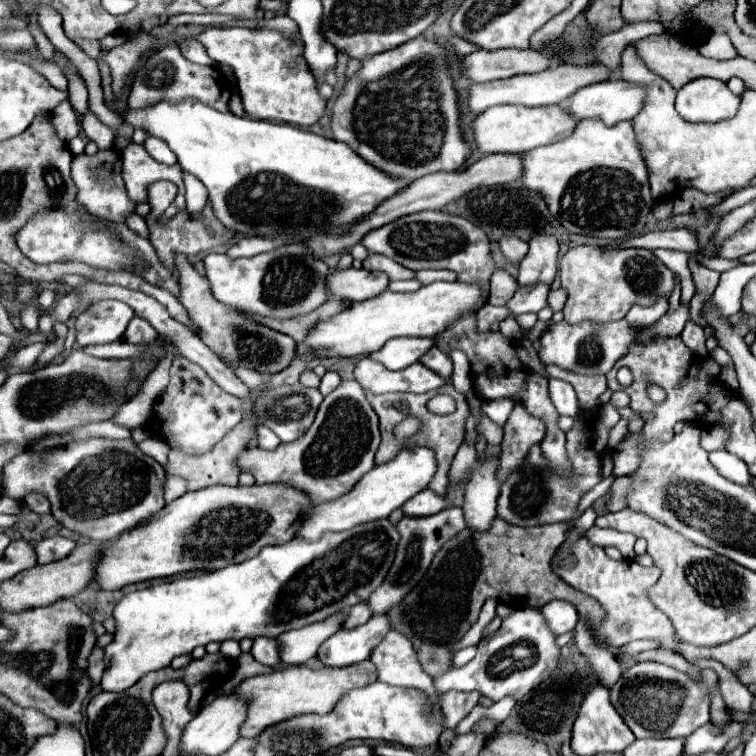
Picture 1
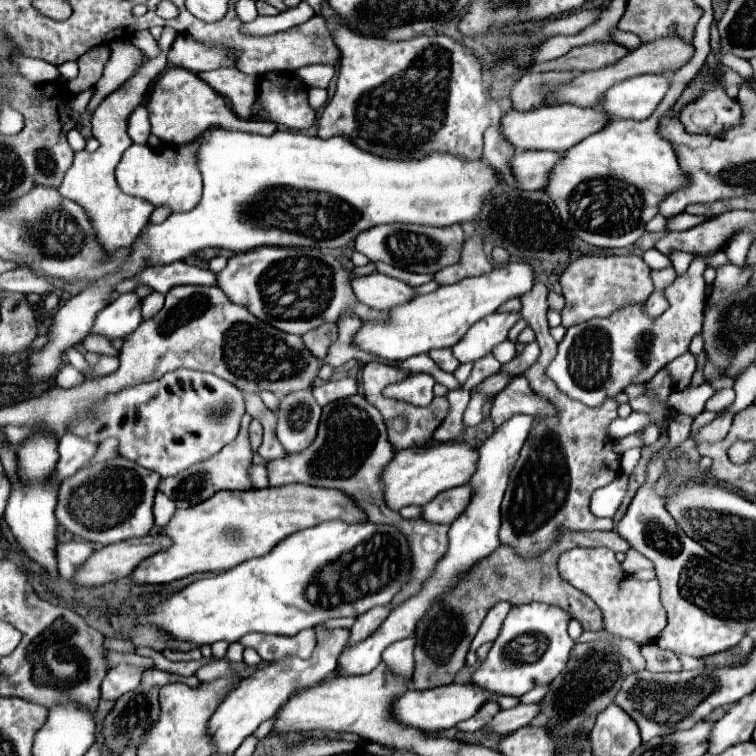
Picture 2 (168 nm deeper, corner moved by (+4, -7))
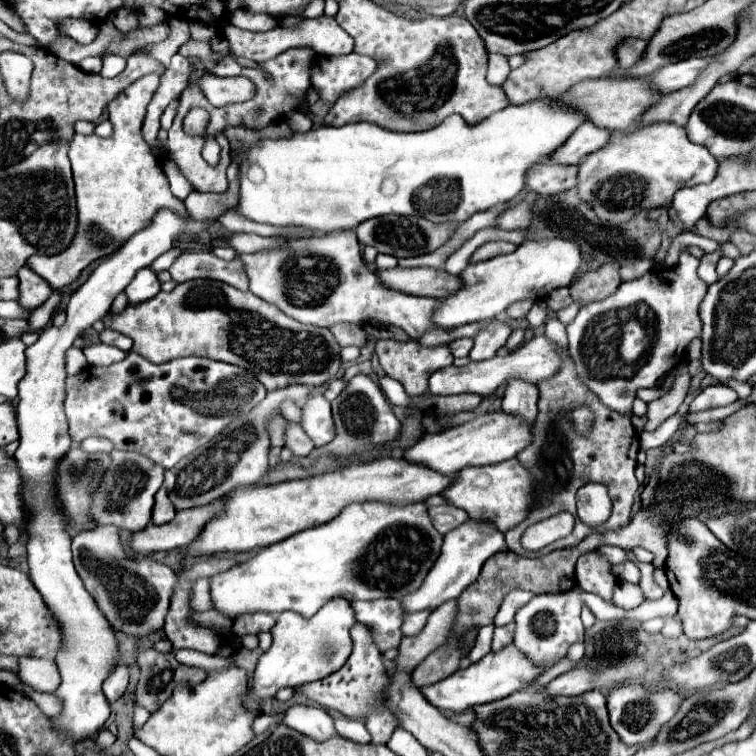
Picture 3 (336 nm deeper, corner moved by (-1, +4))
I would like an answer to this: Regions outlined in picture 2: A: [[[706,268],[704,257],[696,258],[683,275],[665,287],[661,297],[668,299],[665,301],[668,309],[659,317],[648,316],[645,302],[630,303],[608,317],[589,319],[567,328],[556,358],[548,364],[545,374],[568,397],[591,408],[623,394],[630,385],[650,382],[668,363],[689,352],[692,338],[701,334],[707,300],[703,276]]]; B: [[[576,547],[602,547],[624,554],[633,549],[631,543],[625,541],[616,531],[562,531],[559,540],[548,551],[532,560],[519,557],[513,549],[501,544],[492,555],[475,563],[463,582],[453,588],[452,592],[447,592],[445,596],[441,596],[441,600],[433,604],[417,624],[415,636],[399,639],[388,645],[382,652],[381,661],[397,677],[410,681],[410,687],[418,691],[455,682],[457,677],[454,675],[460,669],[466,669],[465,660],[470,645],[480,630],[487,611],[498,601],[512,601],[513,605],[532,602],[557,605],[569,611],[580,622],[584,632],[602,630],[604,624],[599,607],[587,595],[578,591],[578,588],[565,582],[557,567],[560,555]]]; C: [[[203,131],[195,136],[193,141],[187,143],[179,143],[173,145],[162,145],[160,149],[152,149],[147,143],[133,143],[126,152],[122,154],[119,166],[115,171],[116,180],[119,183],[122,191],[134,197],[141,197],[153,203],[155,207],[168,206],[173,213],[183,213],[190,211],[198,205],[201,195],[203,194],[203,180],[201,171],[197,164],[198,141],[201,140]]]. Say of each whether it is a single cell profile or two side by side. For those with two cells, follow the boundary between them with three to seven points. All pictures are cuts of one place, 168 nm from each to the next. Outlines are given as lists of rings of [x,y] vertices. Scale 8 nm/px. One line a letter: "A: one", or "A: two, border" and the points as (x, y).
A: one
B: two, border (415, 636), (416, 641), (412, 652), (414, 665), (410, 680)
C: one

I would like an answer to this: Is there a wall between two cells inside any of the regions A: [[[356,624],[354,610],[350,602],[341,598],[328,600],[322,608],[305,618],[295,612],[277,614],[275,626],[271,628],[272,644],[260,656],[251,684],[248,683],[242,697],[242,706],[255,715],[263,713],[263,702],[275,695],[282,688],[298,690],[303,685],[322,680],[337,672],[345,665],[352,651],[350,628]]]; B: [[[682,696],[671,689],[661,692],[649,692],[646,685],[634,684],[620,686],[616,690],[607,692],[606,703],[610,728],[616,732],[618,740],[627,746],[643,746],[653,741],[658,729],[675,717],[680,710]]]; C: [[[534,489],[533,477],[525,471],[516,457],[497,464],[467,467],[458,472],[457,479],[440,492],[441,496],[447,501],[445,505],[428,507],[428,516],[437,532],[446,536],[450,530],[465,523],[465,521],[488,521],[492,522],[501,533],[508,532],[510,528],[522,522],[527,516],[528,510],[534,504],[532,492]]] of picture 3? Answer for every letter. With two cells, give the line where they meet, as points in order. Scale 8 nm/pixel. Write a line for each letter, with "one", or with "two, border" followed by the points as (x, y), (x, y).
A: one
B: one
C: two, border (446, 504), (460, 507), (470, 519)

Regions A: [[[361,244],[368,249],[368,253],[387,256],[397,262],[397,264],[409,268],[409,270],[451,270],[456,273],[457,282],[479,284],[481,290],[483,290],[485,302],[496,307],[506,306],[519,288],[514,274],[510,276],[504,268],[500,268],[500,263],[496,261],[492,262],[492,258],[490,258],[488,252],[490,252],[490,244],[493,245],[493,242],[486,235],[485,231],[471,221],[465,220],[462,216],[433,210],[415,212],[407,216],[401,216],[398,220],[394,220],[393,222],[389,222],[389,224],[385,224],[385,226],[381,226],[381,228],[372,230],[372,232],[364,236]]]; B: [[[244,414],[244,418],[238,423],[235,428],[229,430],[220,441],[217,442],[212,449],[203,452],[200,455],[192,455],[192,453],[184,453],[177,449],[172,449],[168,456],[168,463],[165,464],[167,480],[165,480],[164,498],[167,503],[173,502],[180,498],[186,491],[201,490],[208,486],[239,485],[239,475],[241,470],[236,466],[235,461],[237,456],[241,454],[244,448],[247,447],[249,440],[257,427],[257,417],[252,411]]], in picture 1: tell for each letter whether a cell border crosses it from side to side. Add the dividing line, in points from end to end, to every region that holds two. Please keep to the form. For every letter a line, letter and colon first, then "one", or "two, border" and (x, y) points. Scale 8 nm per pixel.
A: two, border (497, 263), (489, 277), (488, 294), (485, 299)
B: two, border (167, 475), (179, 475), (185, 481), (188, 490)

